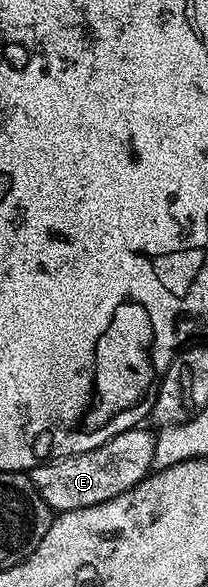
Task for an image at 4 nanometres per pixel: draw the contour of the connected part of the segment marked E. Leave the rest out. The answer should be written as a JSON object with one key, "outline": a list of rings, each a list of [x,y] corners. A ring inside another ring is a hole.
{"outline":[[[130,426],[94,450],[50,460],[31,469],[32,484],[40,497],[52,507],[53,513],[98,506],[98,502],[106,502],[128,492],[153,471],[155,446],[156,438],[151,431],[148,433],[144,428]]]}

